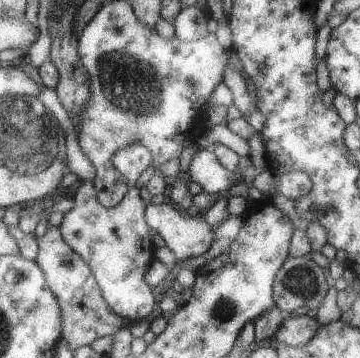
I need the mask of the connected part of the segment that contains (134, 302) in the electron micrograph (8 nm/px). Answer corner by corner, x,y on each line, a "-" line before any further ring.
133,143
119,149
113,163
131,183
129,195
116,208
101,203
100,190
95,180
85,180
75,196
75,207
67,212
61,231
69,245
77,250
96,273
105,297
113,309
131,321
150,320
158,313
161,294
147,283
147,273
156,261
156,245
151,239
152,225
149,225
147,201
141,195
139,179
154,166
154,153
143,143

